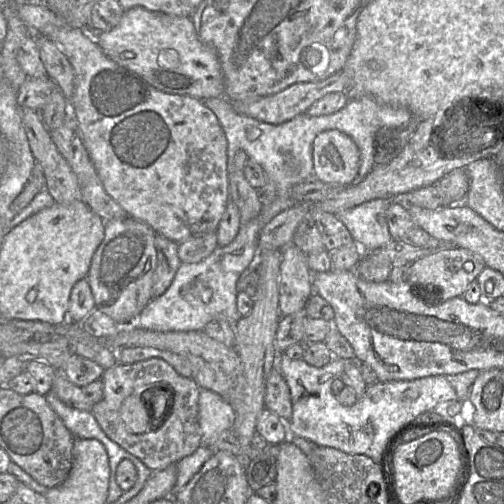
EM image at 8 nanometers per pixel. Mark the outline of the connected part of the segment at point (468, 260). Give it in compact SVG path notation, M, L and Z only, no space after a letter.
M442 246L435 252L423 256L411 263L409 267L408 282L412 285L422 285L430 297L414 295L426 304L438 304L454 297L463 297L469 284L475 281L481 273L485 263L482 257L468 249L455 246Z

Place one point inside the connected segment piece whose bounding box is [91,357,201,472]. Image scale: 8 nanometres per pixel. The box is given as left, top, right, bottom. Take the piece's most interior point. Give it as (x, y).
(177, 435)

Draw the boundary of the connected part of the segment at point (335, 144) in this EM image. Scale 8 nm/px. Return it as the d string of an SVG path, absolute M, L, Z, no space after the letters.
M326 130L313 141L314 177L323 183L348 187L358 180L359 150L351 137L339 130Z

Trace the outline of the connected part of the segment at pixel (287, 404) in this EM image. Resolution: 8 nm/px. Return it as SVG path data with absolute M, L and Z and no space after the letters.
M274 368L267 379L264 405L284 422L292 417L290 389L278 368Z

